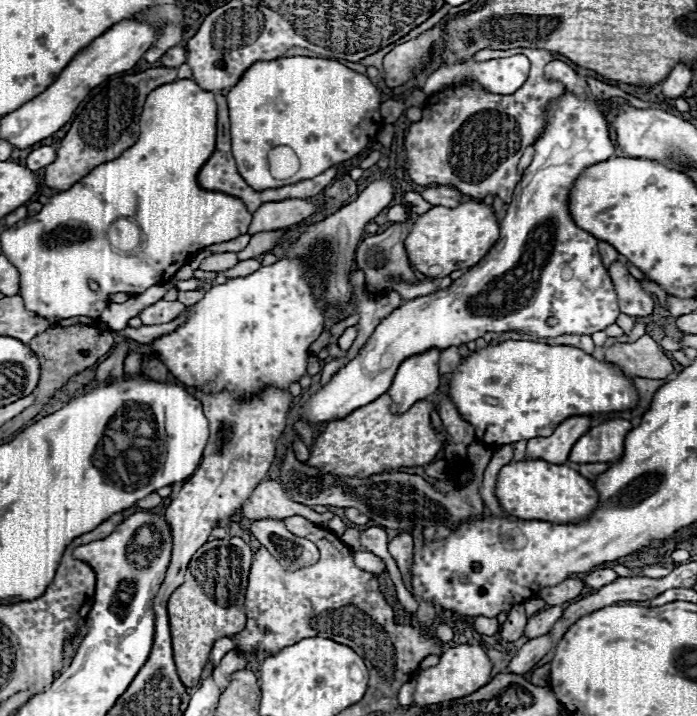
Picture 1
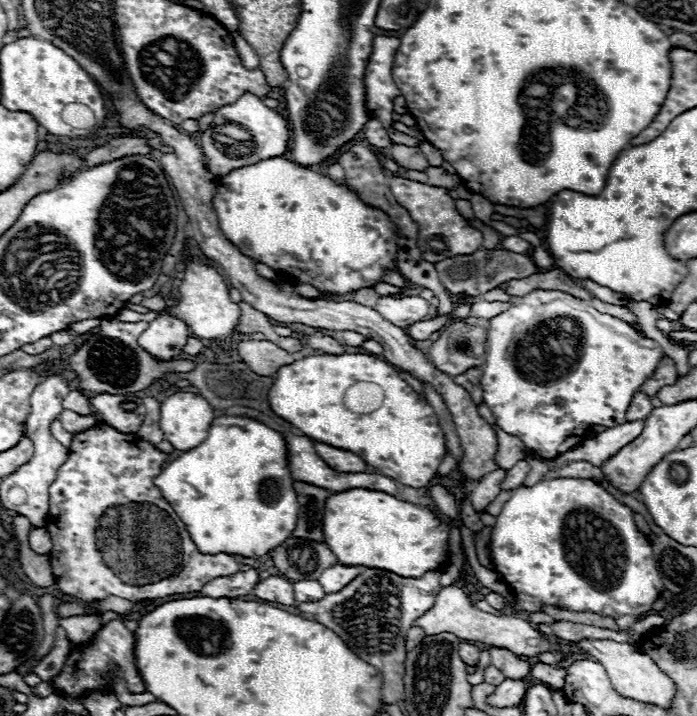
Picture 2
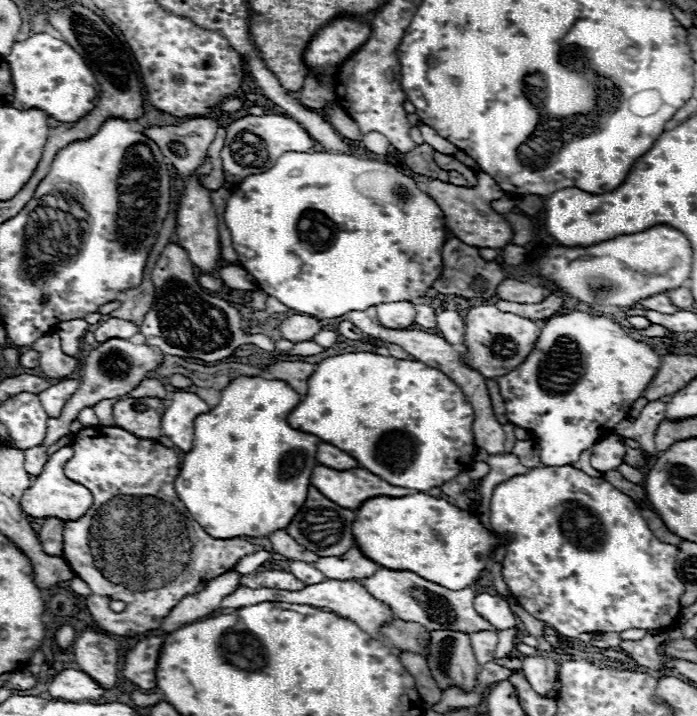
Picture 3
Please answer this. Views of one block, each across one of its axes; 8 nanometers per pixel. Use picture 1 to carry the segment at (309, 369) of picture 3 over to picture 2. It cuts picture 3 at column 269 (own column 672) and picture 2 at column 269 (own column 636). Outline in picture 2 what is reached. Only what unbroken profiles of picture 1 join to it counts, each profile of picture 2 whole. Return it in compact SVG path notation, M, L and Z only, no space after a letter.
M244 340L238 344L238 354L258 376L274 376L282 366L292 364L296 358L270 340Z

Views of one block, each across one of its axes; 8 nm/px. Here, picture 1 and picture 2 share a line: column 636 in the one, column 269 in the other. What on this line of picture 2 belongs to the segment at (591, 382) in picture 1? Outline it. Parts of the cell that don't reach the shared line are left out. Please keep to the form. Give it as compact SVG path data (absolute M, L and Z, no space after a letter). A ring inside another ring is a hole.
M316 354L306 356L302 360L296 360L288 366L282 366L274 376L274 386L268 394L270 408L294 424L298 430L302 430L308 438L324 440L324 444L336 444L336 448L348 448L348 452L356 452L368 466L380 470L384 476L402 482L412 488L424 488L428 482L436 476L440 462L446 454L446 440L444 432L438 424L438 416L434 414L432 406L418 396L406 380L400 378L396 368L384 360L378 360L376 356L368 354ZM356 382L374 382L384 388L384 402L378 410L370 414L354 414L348 408L344 408L344 390L348 390Z

